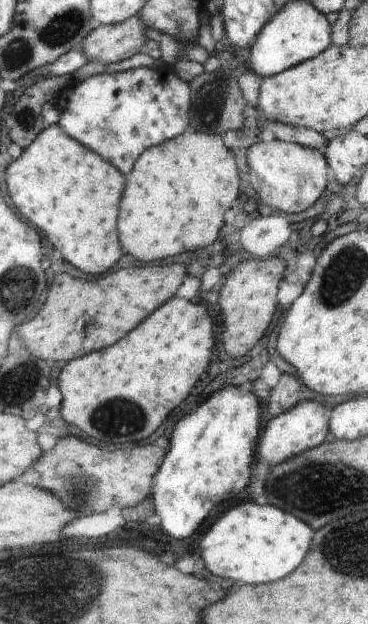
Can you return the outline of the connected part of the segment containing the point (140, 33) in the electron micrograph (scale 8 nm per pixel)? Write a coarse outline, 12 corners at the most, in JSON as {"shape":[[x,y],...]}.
{"shape":[[139,16],[99,24],[81,47],[115,63],[153,44]]}

